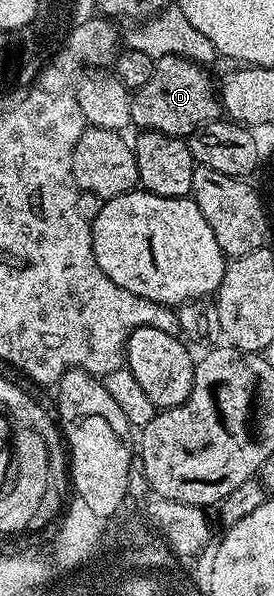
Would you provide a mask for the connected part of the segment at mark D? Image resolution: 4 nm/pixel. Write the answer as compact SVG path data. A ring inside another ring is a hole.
M162 57L155 60L152 79L148 79L148 83L141 85L133 94L130 102L131 122L135 126L138 124L137 128L142 131L155 129L157 133L186 139L197 129L219 120L224 110L219 94L216 92L216 81L213 81L205 71L207 70L201 64L192 62L186 57Z

